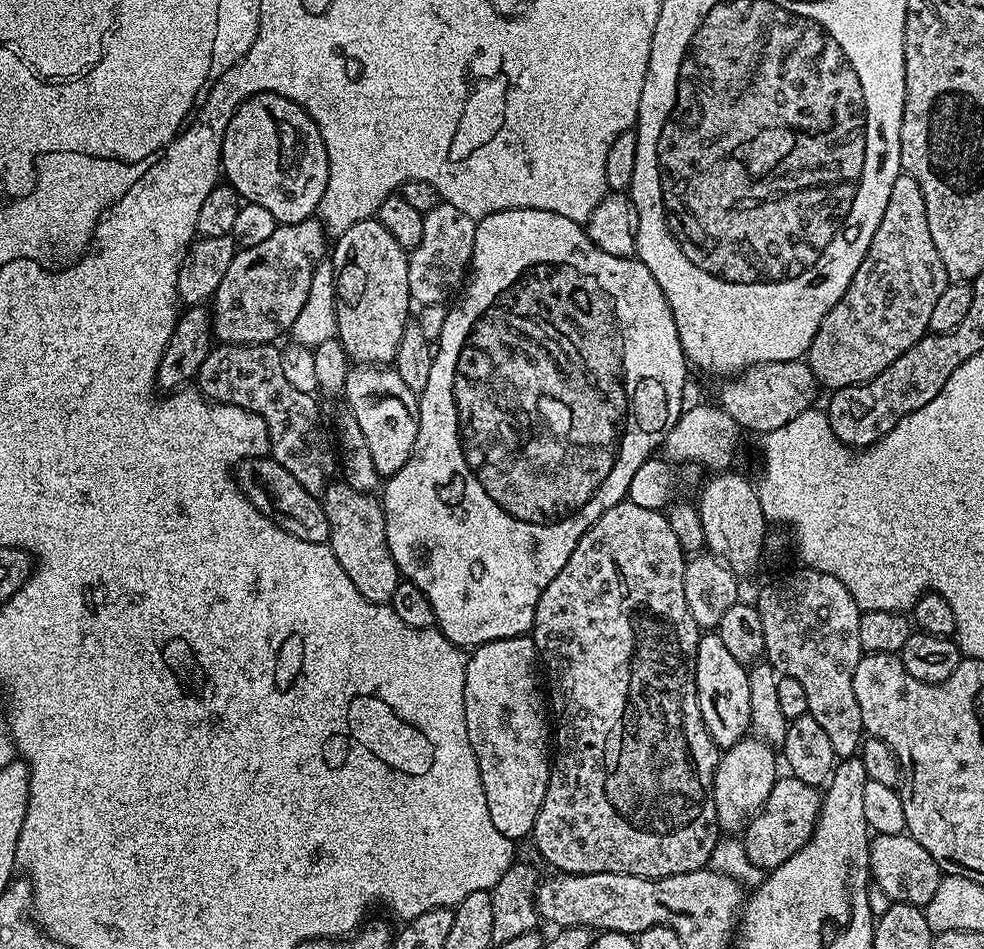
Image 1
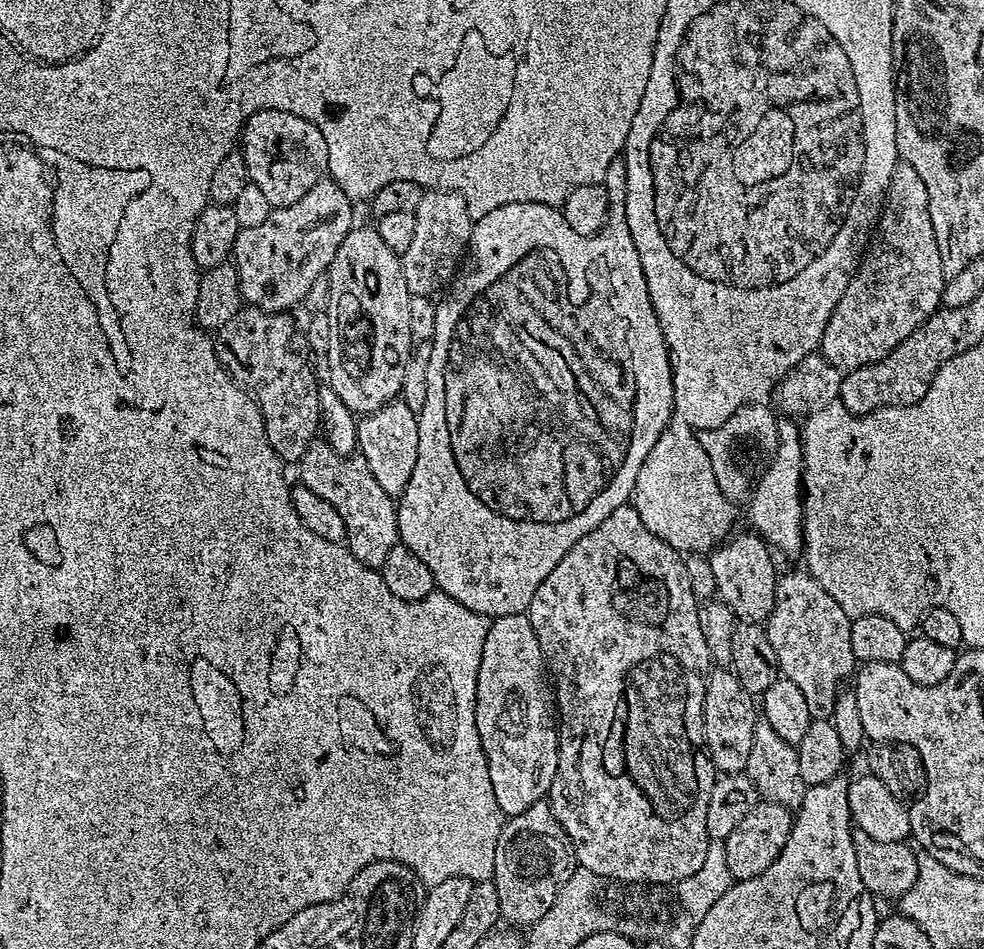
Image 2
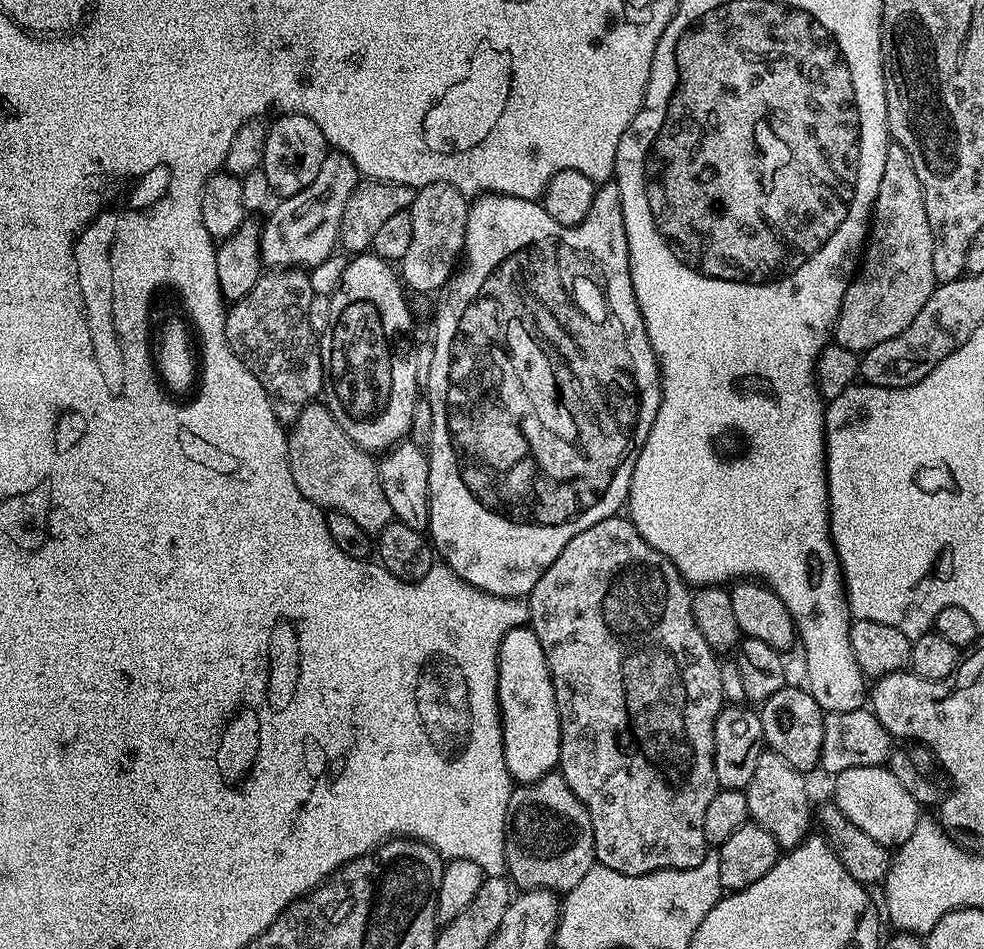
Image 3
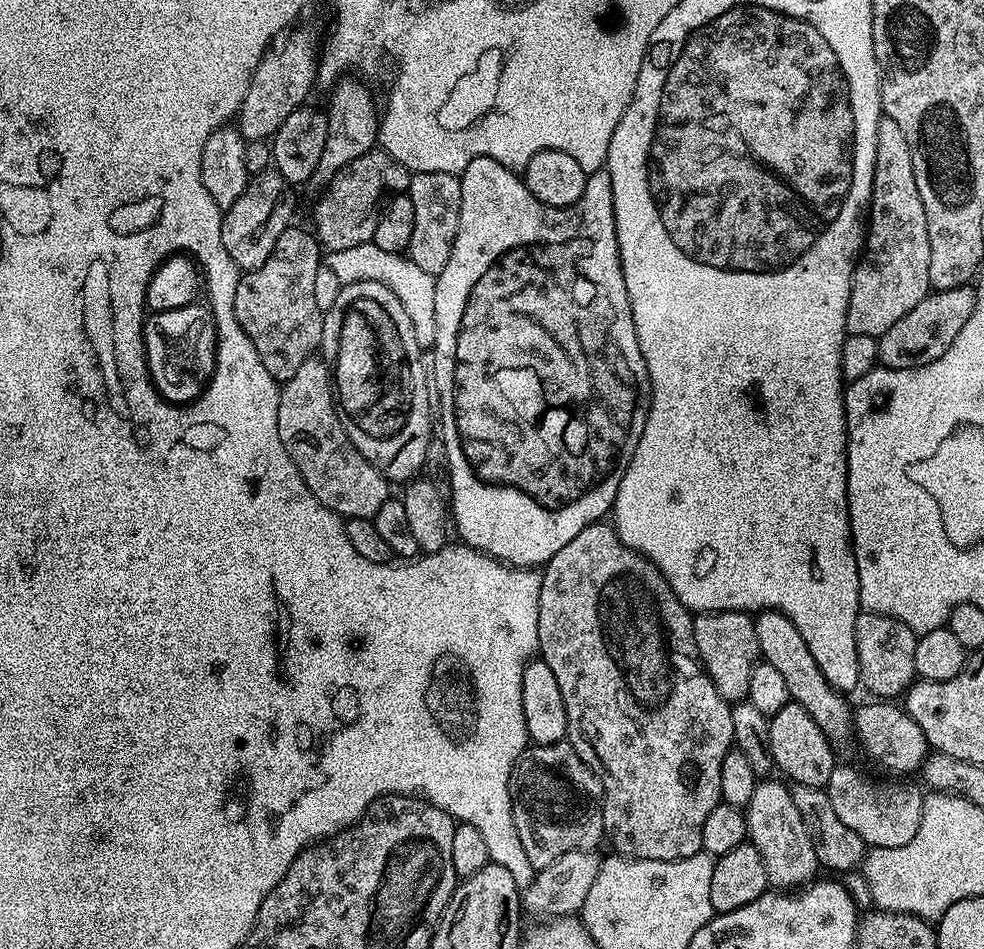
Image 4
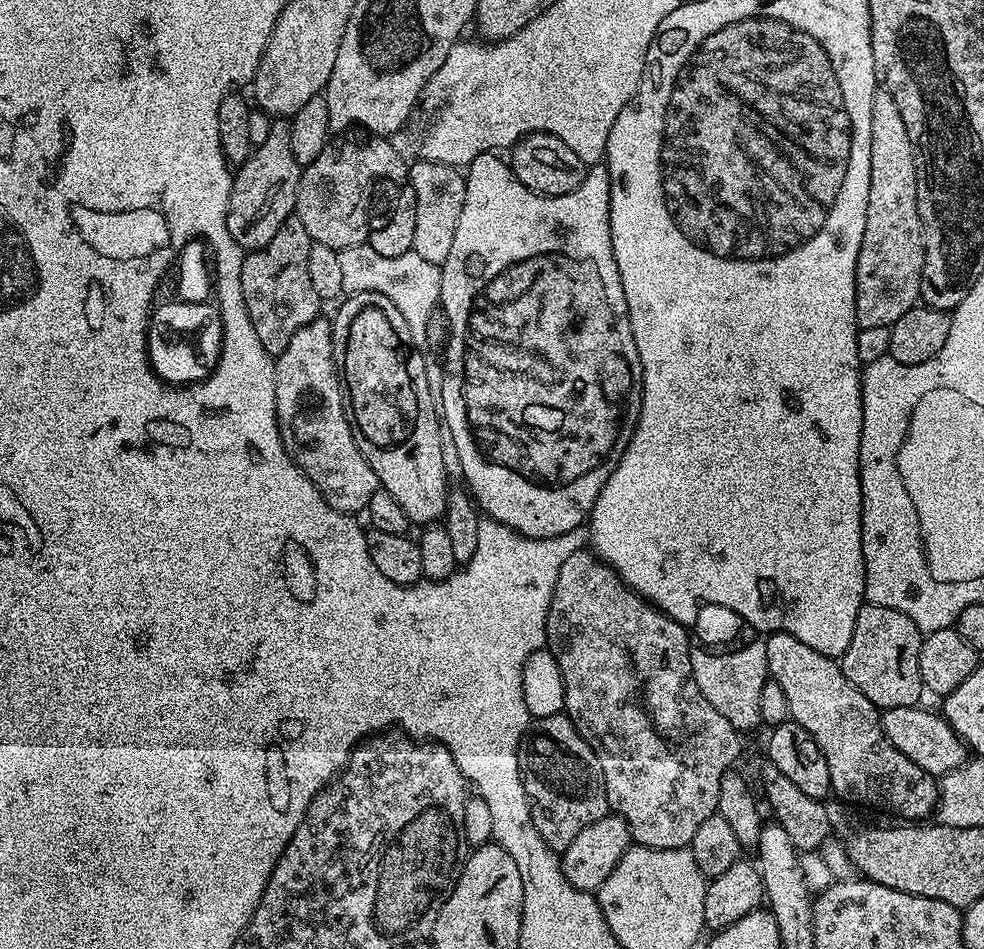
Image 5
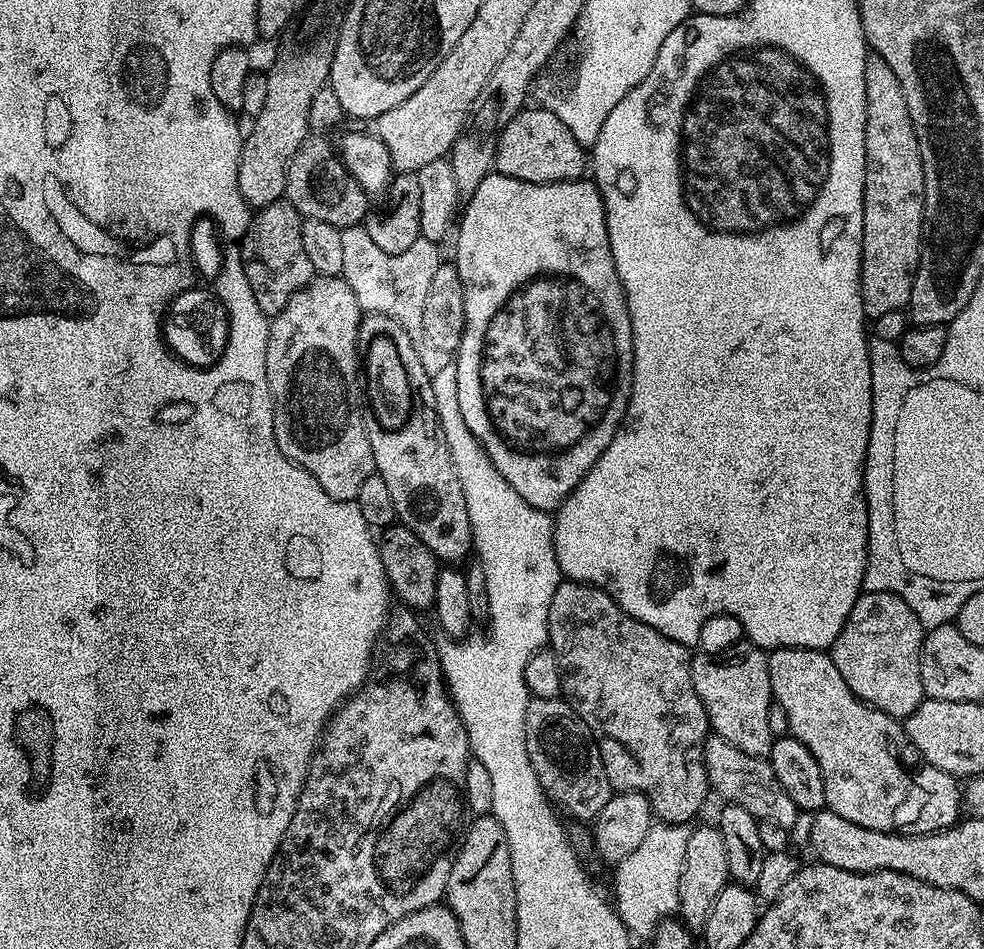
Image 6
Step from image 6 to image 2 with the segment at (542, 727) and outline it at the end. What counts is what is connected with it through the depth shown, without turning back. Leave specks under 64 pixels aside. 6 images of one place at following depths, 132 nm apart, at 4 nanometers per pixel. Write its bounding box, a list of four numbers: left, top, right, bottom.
[491,799,577,926]

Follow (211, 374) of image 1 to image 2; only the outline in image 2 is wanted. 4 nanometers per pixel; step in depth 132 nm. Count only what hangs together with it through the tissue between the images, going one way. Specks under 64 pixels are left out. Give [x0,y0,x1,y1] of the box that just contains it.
[218,306,321,462]

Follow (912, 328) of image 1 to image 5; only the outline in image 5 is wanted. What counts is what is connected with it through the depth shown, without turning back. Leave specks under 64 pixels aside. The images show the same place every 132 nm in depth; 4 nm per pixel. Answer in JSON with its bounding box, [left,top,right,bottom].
[856,90,924,328]

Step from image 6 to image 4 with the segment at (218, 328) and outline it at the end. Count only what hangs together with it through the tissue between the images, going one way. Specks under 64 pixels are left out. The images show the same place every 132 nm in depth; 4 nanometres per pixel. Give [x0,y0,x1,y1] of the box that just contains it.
[144,302,216,405]

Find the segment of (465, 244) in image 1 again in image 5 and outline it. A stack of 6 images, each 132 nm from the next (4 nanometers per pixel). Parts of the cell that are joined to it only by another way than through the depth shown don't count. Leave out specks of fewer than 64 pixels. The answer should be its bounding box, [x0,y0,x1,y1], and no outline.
[407,159,466,265]

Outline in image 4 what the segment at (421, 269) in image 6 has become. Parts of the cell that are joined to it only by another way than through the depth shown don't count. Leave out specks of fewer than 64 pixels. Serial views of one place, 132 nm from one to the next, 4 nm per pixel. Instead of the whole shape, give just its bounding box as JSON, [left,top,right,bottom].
[326,241,437,350]

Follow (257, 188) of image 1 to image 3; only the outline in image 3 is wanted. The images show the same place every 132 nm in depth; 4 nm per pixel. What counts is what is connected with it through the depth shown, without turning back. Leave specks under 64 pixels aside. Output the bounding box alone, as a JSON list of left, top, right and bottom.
[262,114,330,198]

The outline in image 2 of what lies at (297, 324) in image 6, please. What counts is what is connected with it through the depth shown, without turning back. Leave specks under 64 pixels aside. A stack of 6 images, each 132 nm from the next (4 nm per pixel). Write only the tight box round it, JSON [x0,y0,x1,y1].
[298,438,400,570]

